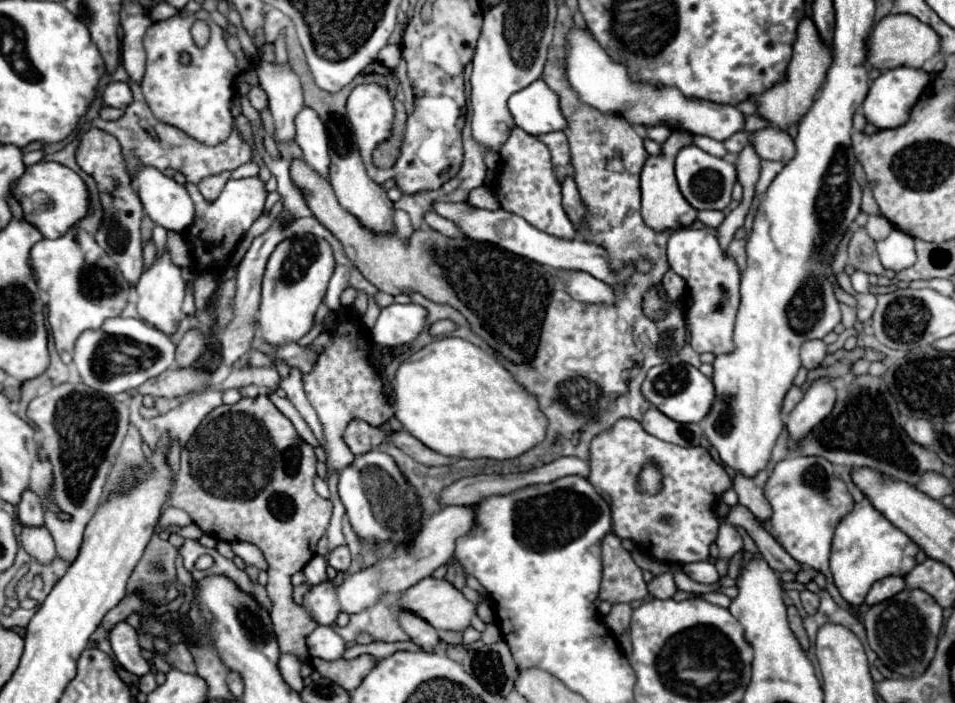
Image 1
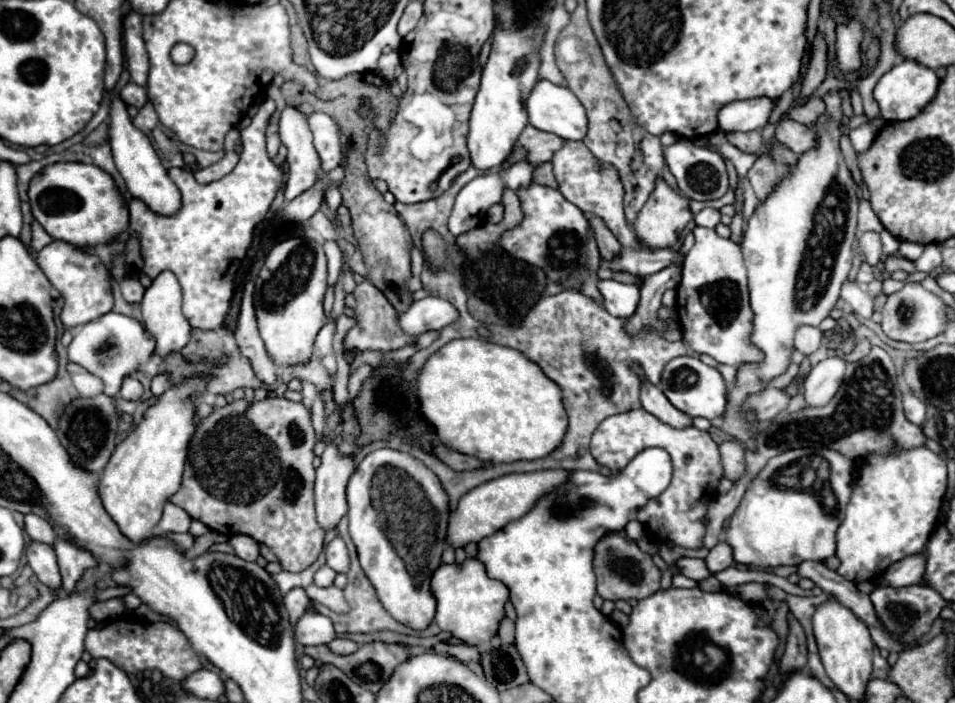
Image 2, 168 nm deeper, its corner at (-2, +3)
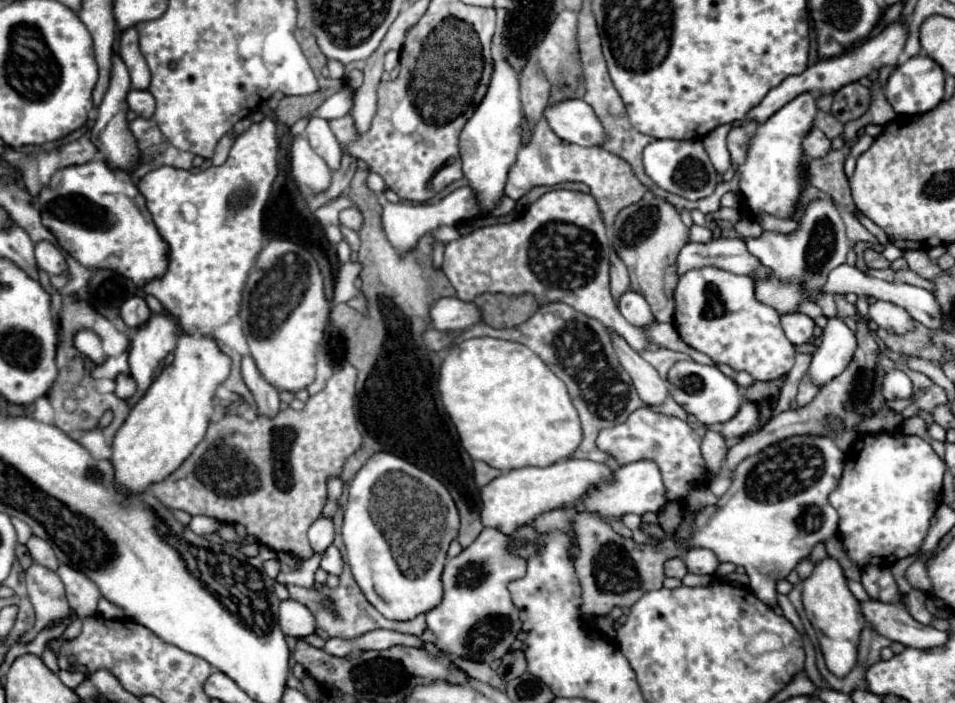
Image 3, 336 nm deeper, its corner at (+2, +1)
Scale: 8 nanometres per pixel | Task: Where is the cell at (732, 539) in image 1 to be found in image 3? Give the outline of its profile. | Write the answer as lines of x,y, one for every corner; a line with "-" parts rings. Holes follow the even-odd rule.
691,549
683,561
687,563
689,573
697,573
697,575
713,575
719,567
719,559
713,551
709,549

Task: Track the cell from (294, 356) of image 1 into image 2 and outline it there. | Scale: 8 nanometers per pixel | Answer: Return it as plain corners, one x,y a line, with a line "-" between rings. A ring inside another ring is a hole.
369,281
359,283
353,291
353,297
357,301
355,327
351,327
351,331
345,337
345,347
347,349
355,347
359,351
367,351
367,349
393,351
393,349
401,349
405,345
415,345
417,343
417,337
407,337
407,333
403,333
403,329
399,329
395,309
387,301
387,297
379,289
375,289
375,285
371,285

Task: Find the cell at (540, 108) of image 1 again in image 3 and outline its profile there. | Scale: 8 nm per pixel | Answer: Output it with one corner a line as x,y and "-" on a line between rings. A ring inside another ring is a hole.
563,99
543,111
545,121
557,137
575,145
601,145
605,139
603,125
583,99

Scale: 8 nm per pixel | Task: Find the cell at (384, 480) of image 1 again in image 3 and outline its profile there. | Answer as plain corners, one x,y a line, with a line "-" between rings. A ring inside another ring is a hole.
385,451
371,455
371,459
351,479
349,501
345,505
345,519
341,529
349,557
349,567
367,601
387,619
409,621
421,613
431,611
441,603
441,571
445,565
447,547
457,537
457,529
459,513
445,485
441,485
427,471
415,467
413,463
397,455

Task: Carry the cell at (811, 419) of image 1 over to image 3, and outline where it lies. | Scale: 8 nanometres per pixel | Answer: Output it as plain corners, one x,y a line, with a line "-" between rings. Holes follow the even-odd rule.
837,317
829,319
823,329
823,341
809,365
809,377
817,387
823,387
837,375
841,375
855,353
857,341
853,331

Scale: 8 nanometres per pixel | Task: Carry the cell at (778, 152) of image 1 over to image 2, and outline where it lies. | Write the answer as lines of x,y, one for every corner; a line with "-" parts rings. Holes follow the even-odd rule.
793,119
781,121
775,139
799,155
807,149
815,149
815,133
811,133
811,127
797,123

